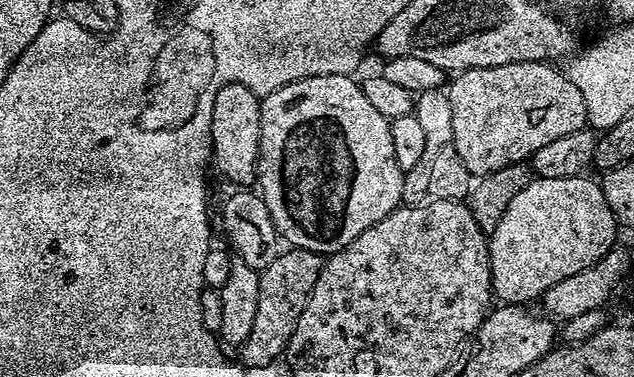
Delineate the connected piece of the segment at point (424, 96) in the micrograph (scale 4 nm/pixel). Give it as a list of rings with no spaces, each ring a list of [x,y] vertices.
[[[433,88],[417,93],[414,116],[424,129],[424,155],[404,173],[402,204],[431,204],[433,200],[462,200],[469,193],[472,183],[470,172],[456,154],[456,142],[452,138],[452,102],[449,91]]]

